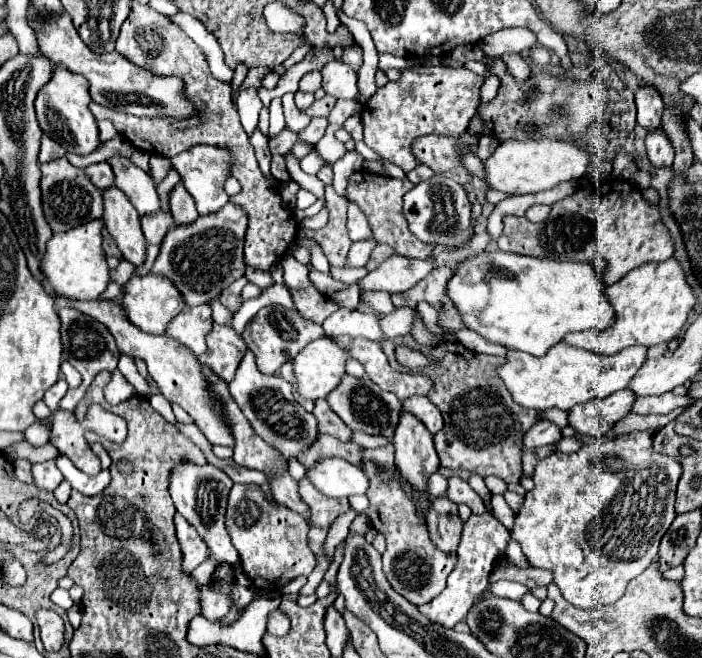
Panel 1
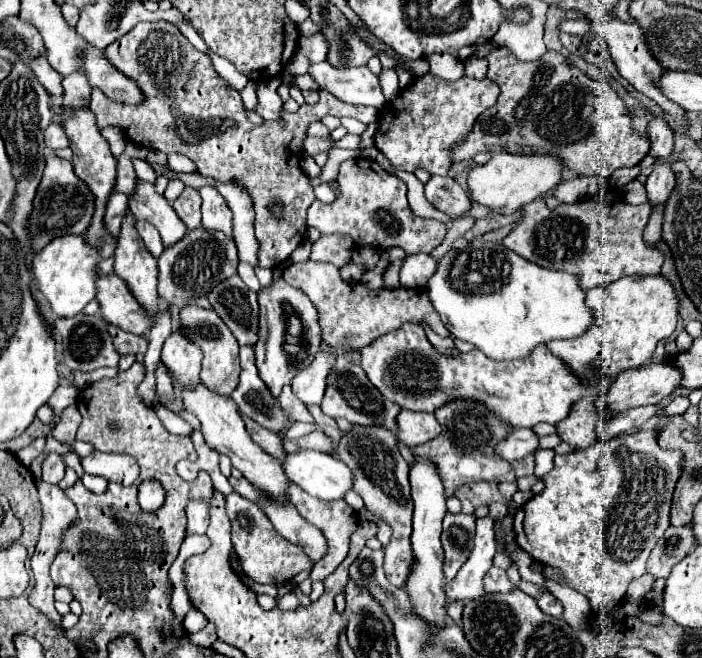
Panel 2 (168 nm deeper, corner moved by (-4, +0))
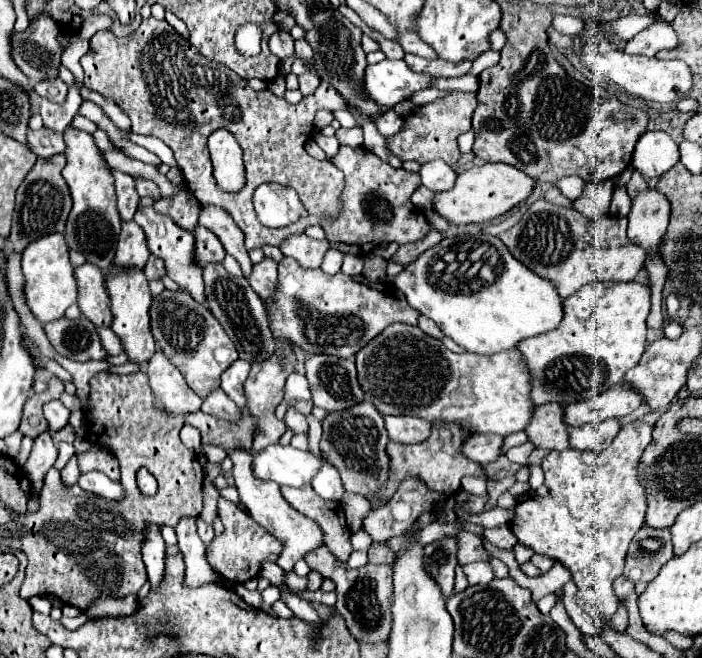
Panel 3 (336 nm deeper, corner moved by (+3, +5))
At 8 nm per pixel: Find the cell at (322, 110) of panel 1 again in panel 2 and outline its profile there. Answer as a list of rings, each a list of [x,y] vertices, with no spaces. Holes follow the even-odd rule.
[[[140,22],[126,36],[106,46],[104,56],[118,72],[138,84],[144,100],[136,106],[114,104],[102,94],[102,90],[94,88],[90,110],[96,116],[98,128],[118,126],[136,144],[166,154],[178,152],[188,156],[202,176],[212,176],[216,180],[232,178],[246,186],[254,198],[254,230],[260,244],[258,264],[262,268],[284,264],[302,238],[306,238],[306,208],[316,200],[310,178],[300,168],[308,126],[326,114],[352,116],[370,124],[376,120],[378,112],[376,108],[346,104],[326,90],[320,90],[318,104],[302,104],[298,112],[282,110],[278,120],[256,126],[244,114],[240,92],[222,80],[208,54],[198,52],[170,22]],[[274,200],[284,204],[282,220],[274,220],[268,210],[268,204]]]

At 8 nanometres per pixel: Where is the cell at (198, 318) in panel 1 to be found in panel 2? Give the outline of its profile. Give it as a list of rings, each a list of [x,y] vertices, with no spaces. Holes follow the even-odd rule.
[[[176,330],[164,342],[162,362],[166,364],[172,378],[180,386],[188,390],[194,390],[198,386],[202,354],[200,350],[196,350],[196,346],[192,346],[192,342],[188,342],[188,338],[184,338],[182,334],[176,334]]]

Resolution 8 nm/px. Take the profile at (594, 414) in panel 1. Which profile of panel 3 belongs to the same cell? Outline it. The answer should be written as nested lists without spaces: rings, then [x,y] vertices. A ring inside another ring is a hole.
[[[557,403],[539,405],[533,419],[525,427],[529,441],[541,449],[565,449],[569,447],[569,425],[565,425],[565,407]]]

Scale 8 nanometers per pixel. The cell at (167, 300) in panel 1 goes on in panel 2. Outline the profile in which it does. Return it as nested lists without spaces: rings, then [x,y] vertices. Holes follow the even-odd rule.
[[[116,274],[98,276],[96,290],[100,314],[108,324],[138,336],[148,330],[148,318],[140,314],[140,306],[136,306],[136,300],[128,294],[128,288],[116,278]]]

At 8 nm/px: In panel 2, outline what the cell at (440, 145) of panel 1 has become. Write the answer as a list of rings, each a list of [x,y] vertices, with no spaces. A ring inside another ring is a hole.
[[[506,46],[496,48],[488,54],[488,78],[500,86],[498,102],[480,114],[472,134],[460,144],[452,154],[454,160],[466,160],[476,156],[478,152],[510,152],[510,154],[554,154],[560,162],[574,170],[578,176],[598,176],[608,180],[610,174],[618,168],[630,168],[640,164],[640,160],[648,154],[650,142],[646,136],[640,136],[632,128],[632,118],[624,100],[608,86],[590,80],[584,72],[574,68],[562,54],[548,50],[540,62],[522,62],[518,60]]]

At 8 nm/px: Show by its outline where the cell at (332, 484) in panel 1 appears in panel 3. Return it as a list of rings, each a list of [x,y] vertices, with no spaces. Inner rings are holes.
[[[269,445],[255,455],[253,471],[259,479],[271,479],[279,485],[301,487],[313,481],[321,469],[321,457],[291,445]]]

